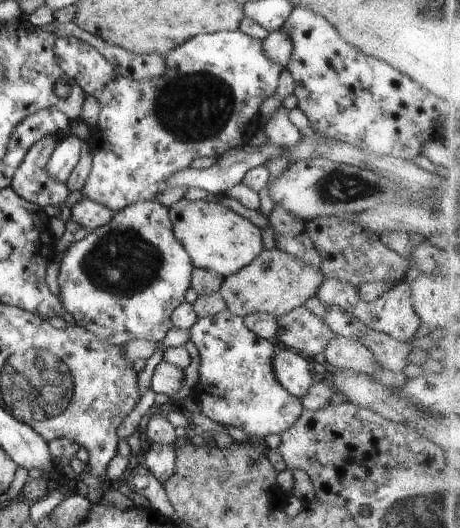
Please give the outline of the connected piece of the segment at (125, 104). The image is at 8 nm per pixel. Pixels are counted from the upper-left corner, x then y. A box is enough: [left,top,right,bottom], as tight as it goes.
[53,30,284,212]

